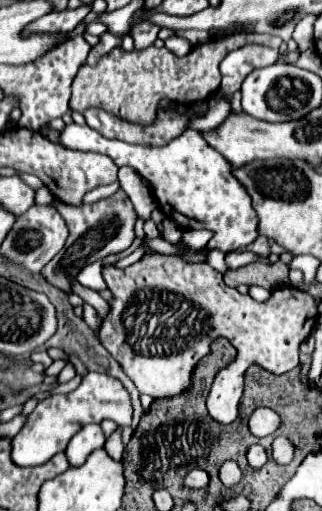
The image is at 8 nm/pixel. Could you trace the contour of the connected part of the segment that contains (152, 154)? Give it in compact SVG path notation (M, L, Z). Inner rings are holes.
M70 123L60 133L60 141L68 149L104 153L110 155L118 167L128 165L136 169L152 187L160 211L166 217L174 219L180 227L192 225L182 229L214 231L214 237L208 243L210 249L222 249L224 253L228 253L252 243L258 237L256 213L250 205L250 195L246 193L244 185L236 181L230 161L226 161L224 155L220 155L214 147L210 147L200 131L186 129L182 135L178 135L164 147L142 147L122 143L116 139L112 141L102 137L88 125Z

